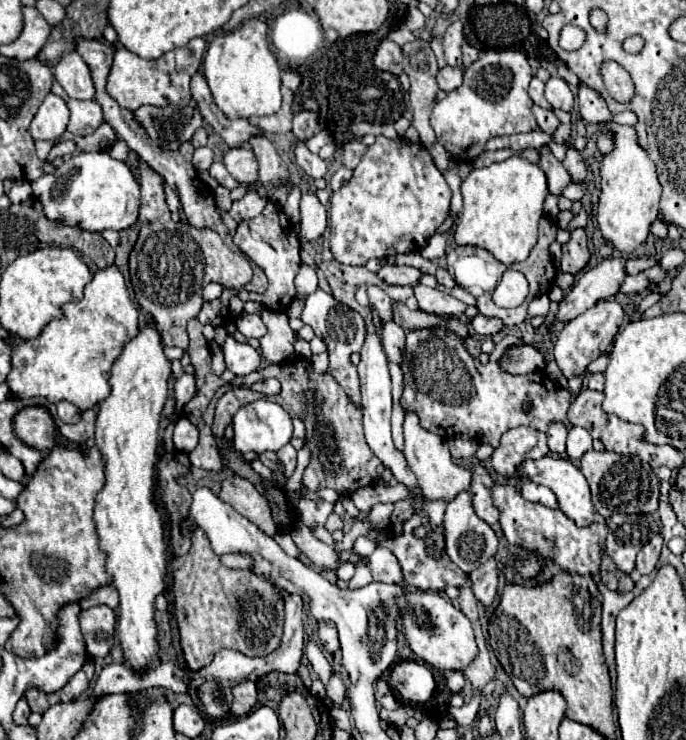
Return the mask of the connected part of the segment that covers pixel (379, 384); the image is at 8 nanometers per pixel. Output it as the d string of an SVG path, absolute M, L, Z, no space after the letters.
M371 327L365 337L365 345L361 349L361 363L357 365L357 373L361 379L361 405L363 405L363 427L365 427L365 439L373 453L383 461L385 467L391 469L393 477L403 485L417 485L417 477L411 473L407 461L403 461L401 451L395 449L391 439L391 377L389 377L389 359L383 351L381 337L377 333L377 327Z

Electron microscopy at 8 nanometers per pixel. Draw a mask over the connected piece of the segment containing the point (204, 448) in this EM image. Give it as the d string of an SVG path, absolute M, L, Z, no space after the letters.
M226 384L220 387L210 401L205 415L203 415L203 423L199 425L199 445L189 453L189 459L191 459L191 463L193 463L195 467L213 469L213 471L217 471L217 469L223 467L217 441L215 441L215 437L213 437L213 433L211 433L211 424L218 400L231 389L232 384Z

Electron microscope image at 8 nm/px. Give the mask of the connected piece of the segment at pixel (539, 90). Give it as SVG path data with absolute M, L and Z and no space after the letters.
M533 77L531 83L529 83L529 97L533 99L535 105L539 105L539 107L543 107L543 109L551 109L551 105L549 105L547 99L543 97L543 83L541 83L537 77Z

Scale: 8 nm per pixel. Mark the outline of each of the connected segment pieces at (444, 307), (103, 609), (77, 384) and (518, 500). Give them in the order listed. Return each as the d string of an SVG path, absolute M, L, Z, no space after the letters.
M415 285L415 297L419 301L419 309L425 313L435 313L435 315L451 315L459 317L465 313L467 305L455 299L453 295L439 291L435 287L425 287L425 285Z
M107 605L93 607L79 615L81 633L91 657L105 657L115 641L115 611Z
M111 265L95 273L93 281L85 285L85 297L77 303L67 303L63 307L63 315L65 315L63 319L51 321L43 329L43 333L33 341L25 341L13 347L13 343L7 339L7 345L11 349L11 365L13 365L11 373L7 375L7 385L11 393L21 399L45 397L51 403L69 401L81 407L81 411L87 411L107 397L111 367L121 355L123 347L139 333L139 311L133 299L129 297L121 271L115 265Z
M495 483L493 487L493 501L501 511L499 523L511 545L517 545L527 551L535 551L539 557L559 565L563 571L591 575L591 577L599 575L601 555L605 551L605 537L607 537L605 521L591 523L589 527L577 527L561 509L547 509L541 503L527 501L511 485L501 485L501 483Z

